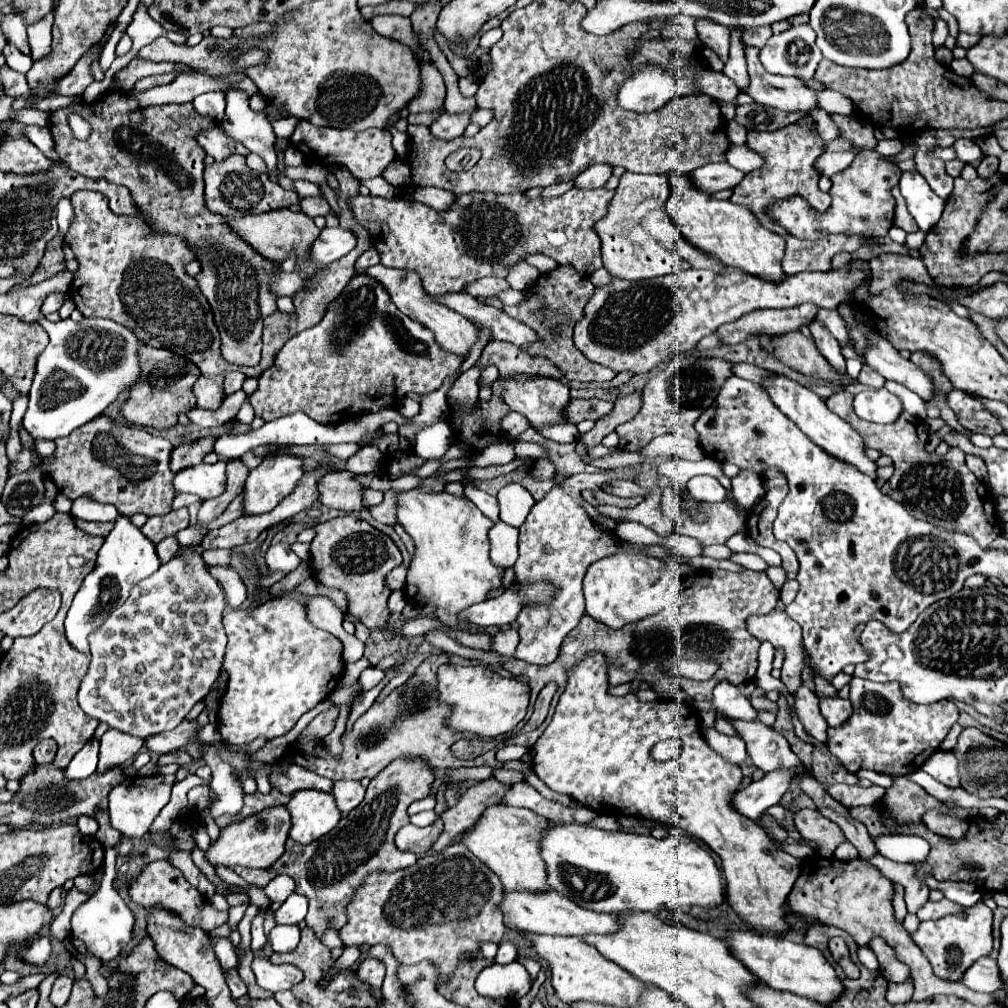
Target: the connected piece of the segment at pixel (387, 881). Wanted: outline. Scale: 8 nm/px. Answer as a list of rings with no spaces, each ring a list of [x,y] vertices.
[[[450,845],[442,853],[426,855],[400,871],[374,871],[344,907],[348,923],[340,929],[344,945],[386,945],[400,965],[430,961],[438,971],[436,989],[448,985],[462,955],[476,959],[486,941],[500,943],[504,933],[500,901],[502,883],[464,845]]]

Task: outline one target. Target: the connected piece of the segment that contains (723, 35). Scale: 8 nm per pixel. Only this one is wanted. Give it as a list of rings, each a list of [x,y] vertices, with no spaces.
[[[696,19],[696,31],[700,41],[714,49],[722,61],[728,59],[728,37],[730,37],[730,29],[724,25],[718,25],[716,21],[706,21],[706,19]]]

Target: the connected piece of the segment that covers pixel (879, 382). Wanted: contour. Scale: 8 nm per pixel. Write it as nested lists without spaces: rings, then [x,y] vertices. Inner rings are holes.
[[[864,365],[862,371],[860,371],[860,375],[858,375],[858,383],[868,385],[868,387],[874,387],[874,389],[884,387],[884,381],[886,379],[882,375],[878,375],[874,369],[870,369],[868,365]]]

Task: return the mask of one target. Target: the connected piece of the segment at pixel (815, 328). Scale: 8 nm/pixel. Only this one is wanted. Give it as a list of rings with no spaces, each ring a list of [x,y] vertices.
[[[812,321],[808,327],[810,327],[812,335],[814,335],[814,341],[816,341],[818,351],[826,357],[826,361],[834,367],[834,371],[838,371],[840,375],[844,375],[846,373],[846,359],[844,359],[844,355],[840,351],[838,341],[818,321]]]

